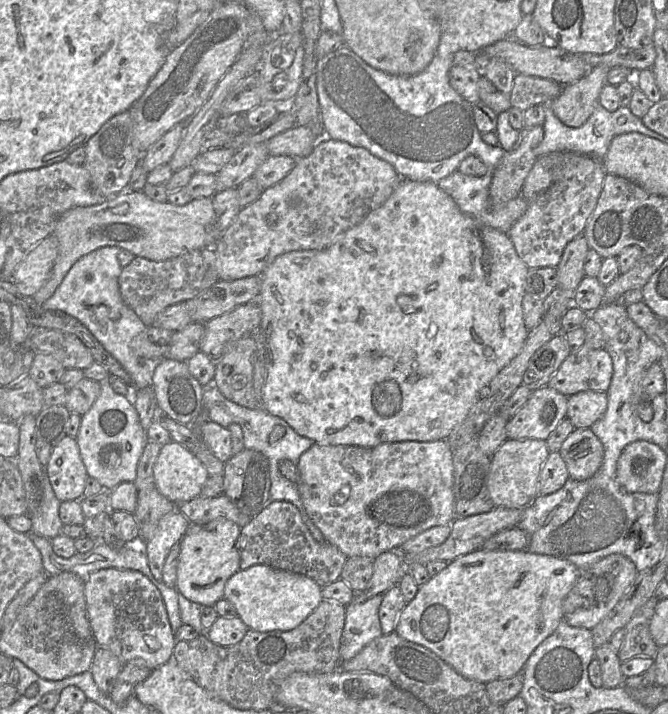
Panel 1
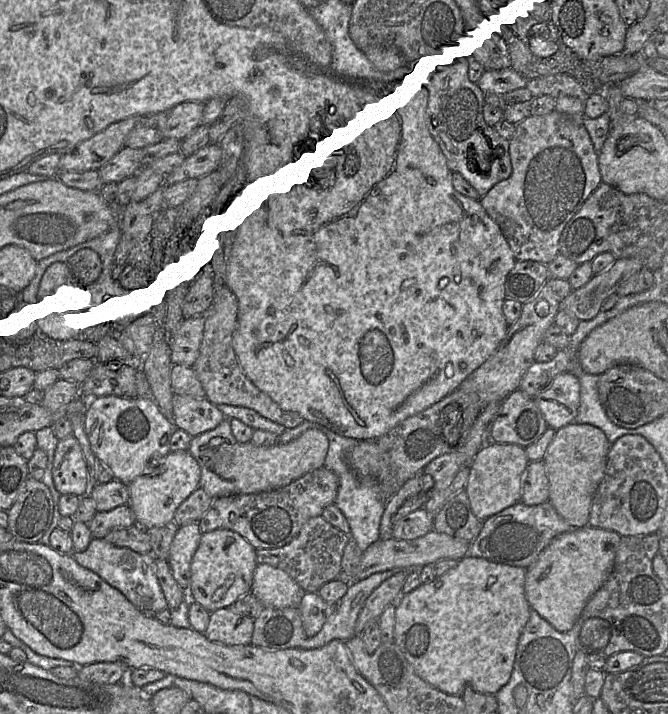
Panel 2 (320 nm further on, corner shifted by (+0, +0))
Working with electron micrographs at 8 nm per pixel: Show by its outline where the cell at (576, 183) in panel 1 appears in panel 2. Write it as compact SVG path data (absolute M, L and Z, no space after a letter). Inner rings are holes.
M554 109L546 115L530 115L516 124L509 140L512 173L480 198L486 213L501 229L516 261L531 260L547 266L559 254L559 241L565 226L602 182L598 154L584 126L583 117Z

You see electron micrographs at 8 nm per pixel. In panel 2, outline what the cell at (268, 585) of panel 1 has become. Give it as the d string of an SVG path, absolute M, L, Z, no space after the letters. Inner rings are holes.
M258 564L250 592L265 608L298 607L304 591L286 572Z

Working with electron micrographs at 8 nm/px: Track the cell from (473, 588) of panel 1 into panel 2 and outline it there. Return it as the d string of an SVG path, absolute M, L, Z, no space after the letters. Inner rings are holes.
M465 556L457 565L430 583L424 583L392 604L396 608L394 643L415 672L434 688L462 695L467 688L495 695L512 675L520 635L531 607L525 595L526 568Z

